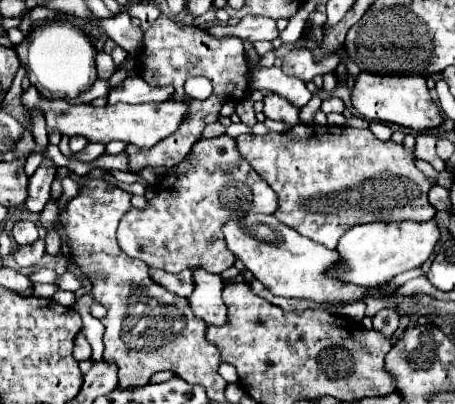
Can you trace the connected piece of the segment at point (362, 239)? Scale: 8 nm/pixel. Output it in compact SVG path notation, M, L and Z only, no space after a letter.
M436 220L428 222L370 222L350 228L338 242L336 250L340 254L338 264L328 270L332 278L338 278L356 286L378 286L390 282L394 276L420 268L432 254L434 244L438 242L438 224Z

